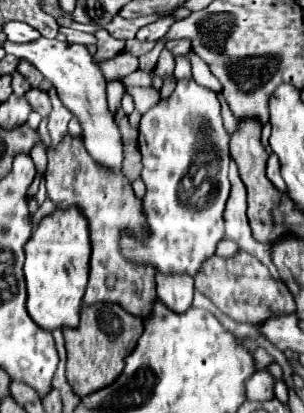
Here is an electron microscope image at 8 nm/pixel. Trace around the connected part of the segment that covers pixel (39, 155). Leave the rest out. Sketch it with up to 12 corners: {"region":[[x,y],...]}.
{"region":[[42,143],[30,151],[38,173],[46,167],[46,147]]}

